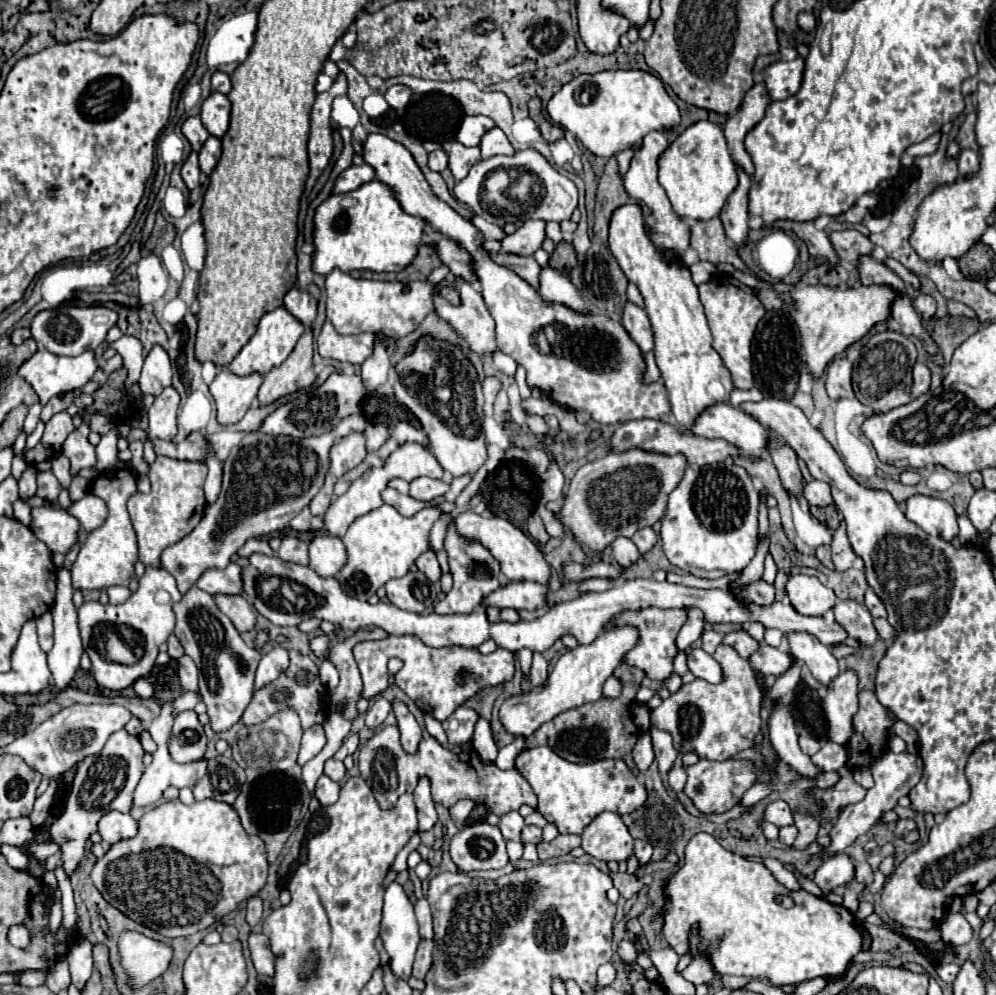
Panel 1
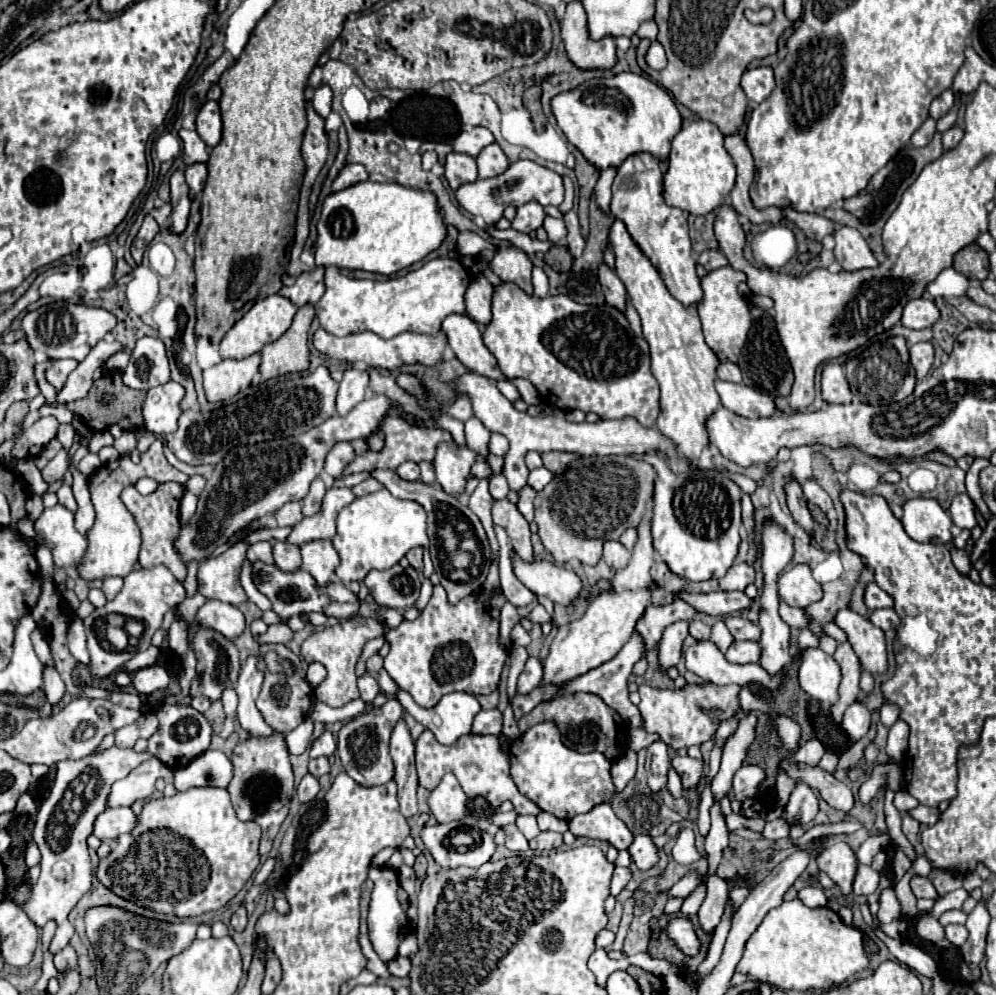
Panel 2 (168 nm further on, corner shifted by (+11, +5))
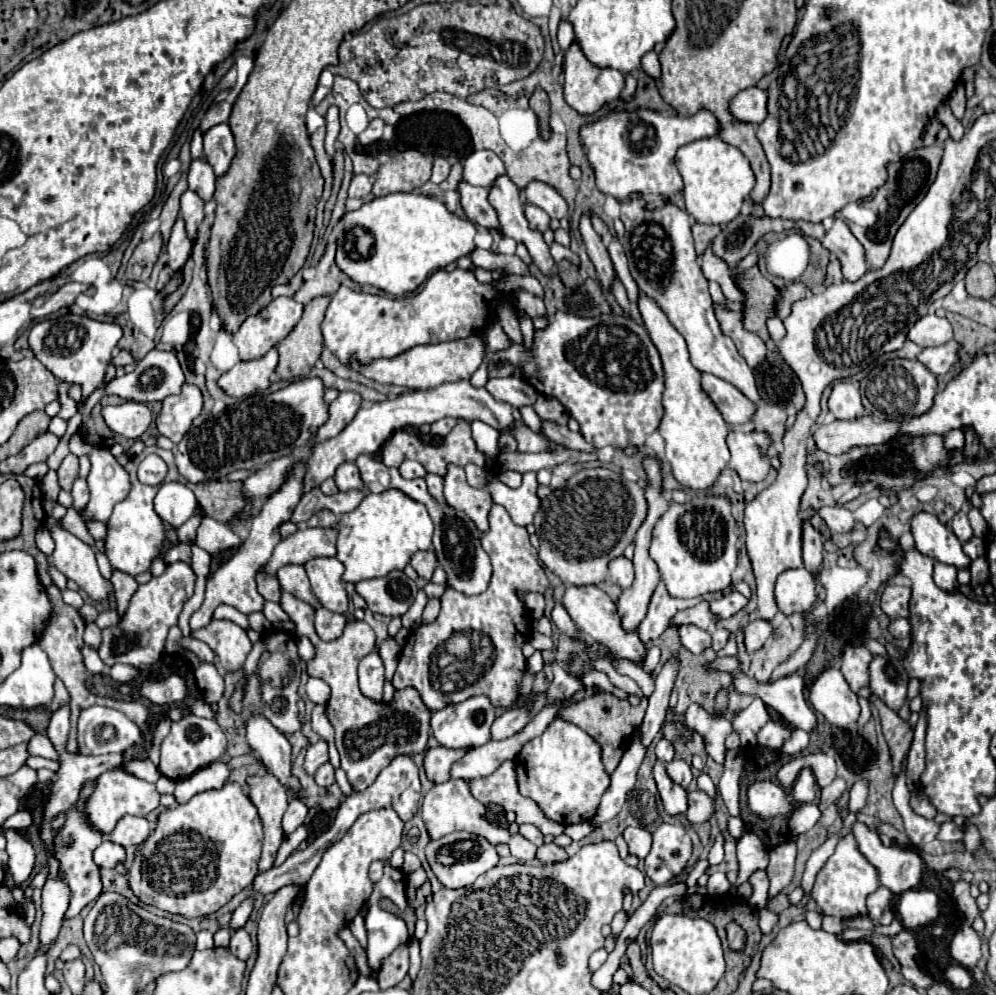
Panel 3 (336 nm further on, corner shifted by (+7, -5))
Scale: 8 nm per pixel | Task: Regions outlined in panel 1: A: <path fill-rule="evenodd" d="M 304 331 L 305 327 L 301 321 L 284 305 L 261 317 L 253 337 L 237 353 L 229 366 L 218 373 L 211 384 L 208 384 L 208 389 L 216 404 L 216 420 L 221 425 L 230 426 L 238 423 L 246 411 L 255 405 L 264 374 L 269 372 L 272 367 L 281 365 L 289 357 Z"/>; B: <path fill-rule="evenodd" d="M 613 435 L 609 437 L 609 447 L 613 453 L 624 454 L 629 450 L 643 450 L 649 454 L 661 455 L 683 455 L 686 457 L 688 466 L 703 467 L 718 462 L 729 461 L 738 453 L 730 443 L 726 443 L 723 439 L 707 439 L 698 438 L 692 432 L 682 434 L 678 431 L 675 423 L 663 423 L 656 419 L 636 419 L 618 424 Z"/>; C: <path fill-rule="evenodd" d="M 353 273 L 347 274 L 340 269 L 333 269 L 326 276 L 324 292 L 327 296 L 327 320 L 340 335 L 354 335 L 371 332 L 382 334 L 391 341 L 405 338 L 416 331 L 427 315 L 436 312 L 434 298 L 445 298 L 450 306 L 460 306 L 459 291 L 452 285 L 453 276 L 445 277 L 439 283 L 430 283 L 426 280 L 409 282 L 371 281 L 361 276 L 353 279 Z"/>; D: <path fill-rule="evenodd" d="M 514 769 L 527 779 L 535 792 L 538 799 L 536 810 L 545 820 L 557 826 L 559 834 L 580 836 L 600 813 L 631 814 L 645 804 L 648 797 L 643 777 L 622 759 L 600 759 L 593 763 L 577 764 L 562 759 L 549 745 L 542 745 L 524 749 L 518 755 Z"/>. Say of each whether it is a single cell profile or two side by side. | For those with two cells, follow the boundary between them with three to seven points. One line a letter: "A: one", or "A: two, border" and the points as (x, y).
A: two, border (227, 368), (239, 375), (254, 371), (263, 374)
B: one
C: one
D: one

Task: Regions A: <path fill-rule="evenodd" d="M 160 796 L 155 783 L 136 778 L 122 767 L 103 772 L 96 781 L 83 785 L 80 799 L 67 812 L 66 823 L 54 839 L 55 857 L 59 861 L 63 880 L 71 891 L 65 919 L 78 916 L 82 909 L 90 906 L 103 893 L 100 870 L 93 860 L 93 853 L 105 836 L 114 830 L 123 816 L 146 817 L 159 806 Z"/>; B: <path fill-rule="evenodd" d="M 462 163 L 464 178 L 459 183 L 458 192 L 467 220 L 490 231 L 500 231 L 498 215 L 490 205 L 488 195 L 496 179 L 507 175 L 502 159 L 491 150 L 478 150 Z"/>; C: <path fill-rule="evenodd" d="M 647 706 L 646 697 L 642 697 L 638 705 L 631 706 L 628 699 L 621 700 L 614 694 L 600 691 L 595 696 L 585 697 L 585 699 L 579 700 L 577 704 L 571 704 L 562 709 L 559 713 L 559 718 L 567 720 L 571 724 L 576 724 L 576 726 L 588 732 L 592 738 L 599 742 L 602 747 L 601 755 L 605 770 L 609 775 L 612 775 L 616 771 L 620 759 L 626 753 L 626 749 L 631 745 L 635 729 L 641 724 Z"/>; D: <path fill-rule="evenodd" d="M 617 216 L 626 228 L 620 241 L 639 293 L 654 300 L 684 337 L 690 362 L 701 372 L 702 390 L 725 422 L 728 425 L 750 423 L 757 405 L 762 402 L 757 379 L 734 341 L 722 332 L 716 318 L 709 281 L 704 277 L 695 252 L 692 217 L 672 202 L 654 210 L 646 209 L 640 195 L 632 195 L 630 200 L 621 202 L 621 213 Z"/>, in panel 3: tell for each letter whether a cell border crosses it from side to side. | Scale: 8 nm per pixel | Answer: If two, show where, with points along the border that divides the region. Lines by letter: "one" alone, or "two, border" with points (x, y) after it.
A: two, border (93, 782), (93, 789), (81, 804), (80, 811), (89, 823), (104, 837)
B: two, border (463, 181), (476, 185), (488, 189)
C: one
D: two, border (701, 373), (703, 371), (713, 373), (728, 381), (756, 405)

